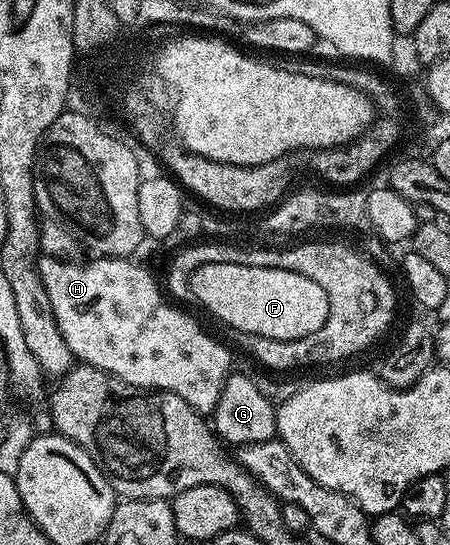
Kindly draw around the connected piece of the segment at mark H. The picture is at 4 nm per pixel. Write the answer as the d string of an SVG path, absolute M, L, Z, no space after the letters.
M45 257L39 263L41 280L47 289L47 297L51 297L57 327L74 357L82 364L98 367L136 387L175 393L199 412L213 412L225 380L231 374L228 349L219 340L212 339L191 316L168 307L152 273L133 263L137 261L132 258L93 257L90 263L81 262Z

